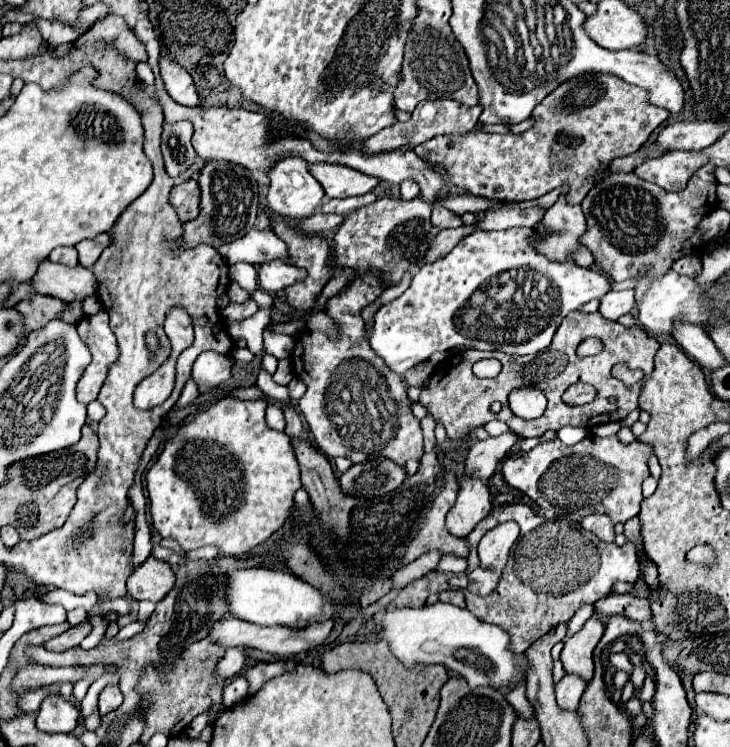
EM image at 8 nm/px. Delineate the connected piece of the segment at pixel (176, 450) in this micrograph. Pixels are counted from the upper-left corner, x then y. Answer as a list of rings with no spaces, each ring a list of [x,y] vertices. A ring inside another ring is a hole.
[[[218,400],[208,410],[198,412],[192,422],[182,424],[176,436],[164,442],[156,464],[146,472],[152,526],[162,538],[174,538],[184,552],[216,546],[222,556],[242,558],[282,526],[292,508],[292,496],[302,486],[300,468],[290,438],[266,424],[266,406],[266,400]],[[216,506],[222,506],[222,512],[226,510],[224,516],[214,516]]]

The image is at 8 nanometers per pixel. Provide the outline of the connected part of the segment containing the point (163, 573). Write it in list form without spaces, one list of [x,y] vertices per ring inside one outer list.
[[[152,556],[128,578],[128,594],[132,594],[136,600],[160,602],[160,598],[164,598],[172,586],[174,572],[166,562],[160,562]]]

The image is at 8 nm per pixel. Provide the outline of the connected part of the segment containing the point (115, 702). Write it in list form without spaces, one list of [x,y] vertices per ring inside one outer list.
[[[116,684],[106,686],[106,688],[100,692],[100,696],[98,696],[100,716],[106,716],[108,712],[116,710],[120,704],[122,704],[122,694],[120,694],[120,690],[118,690],[118,686],[116,686]]]

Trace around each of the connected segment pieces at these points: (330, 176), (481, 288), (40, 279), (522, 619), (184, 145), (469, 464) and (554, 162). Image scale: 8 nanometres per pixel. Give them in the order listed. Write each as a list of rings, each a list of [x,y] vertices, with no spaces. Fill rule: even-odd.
[[[328,162],[312,164],[310,172],[322,184],[326,196],[330,196],[330,198],[360,196],[360,194],[366,194],[372,188],[376,188],[380,182],[380,178],[372,178],[354,168],[340,166],[340,164],[328,164]]]
[[[508,228],[508,230],[494,230],[494,232],[474,232],[466,238],[462,238],[456,248],[446,254],[444,258],[432,262],[432,264],[424,264],[420,268],[420,272],[414,276],[410,288],[398,296],[396,300],[392,300],[390,304],[382,306],[376,316],[374,316],[374,334],[370,338],[370,346],[372,350],[382,358],[386,360],[386,366],[390,370],[394,370],[396,374],[404,374],[408,368],[416,366],[418,362],[424,362],[428,360],[434,352],[446,352],[446,350],[454,350],[454,348],[476,348],[476,350],[498,350],[498,352],[504,352],[504,354],[510,354],[510,356],[524,356],[524,354],[538,354],[542,350],[546,350],[550,344],[552,344],[552,338],[562,322],[562,318],[574,310],[578,310],[582,304],[590,302],[590,300],[600,300],[612,286],[610,278],[606,278],[602,272],[594,270],[594,268],[582,268],[578,264],[574,264],[572,260],[566,260],[566,262],[556,262],[556,260],[550,260],[546,258],[542,252],[536,250],[536,246],[532,244],[534,240],[542,240],[542,236],[534,234],[532,228]]]
[[[44,258],[44,262],[40,262],[40,270],[30,280],[30,284],[36,294],[54,296],[64,302],[72,302],[76,298],[84,300],[96,294],[96,278],[90,268],[66,268],[50,262],[50,258]]]
[[[508,504],[500,512],[492,512],[474,528],[474,532],[468,536],[469,569],[475,569],[479,564],[477,545],[492,528],[492,522],[498,520],[516,520],[520,526],[520,536],[502,570],[502,584],[498,584],[486,598],[470,592],[466,592],[464,598],[468,610],[476,618],[508,630],[512,650],[518,654],[522,654],[552,626],[570,620],[582,604],[608,596],[614,582],[622,580],[634,584],[642,576],[634,544],[628,542],[624,546],[616,546],[614,542],[602,542],[580,524],[538,520],[538,516],[526,504]]]
[[[164,122],[162,124],[162,156],[164,156],[166,172],[172,178],[178,178],[182,172],[186,172],[196,158],[190,138],[192,138],[192,124],[190,122],[174,122],[174,124]],[[172,134],[176,136],[174,146],[170,146]]]
[[[506,432],[496,438],[488,438],[484,442],[474,442],[474,446],[468,450],[466,458],[466,470],[470,474],[476,474],[482,480],[488,480],[492,472],[496,470],[498,462],[508,456],[508,452],[518,446],[520,438],[512,432]]]
[[[580,74],[580,78],[570,78],[562,82],[552,94],[548,94],[532,112],[534,126],[522,134],[484,134],[484,132],[468,132],[464,135],[440,135],[432,140],[416,146],[413,150],[419,157],[432,166],[440,166],[450,176],[452,184],[458,188],[486,198],[500,200],[536,200],[550,190],[568,184],[566,202],[580,204],[592,186],[588,186],[588,178],[596,174],[596,170],[604,170],[608,162],[620,156],[634,154],[640,150],[650,134],[668,120],[670,112],[664,108],[656,108],[648,104],[646,90],[624,82],[612,74]]]

